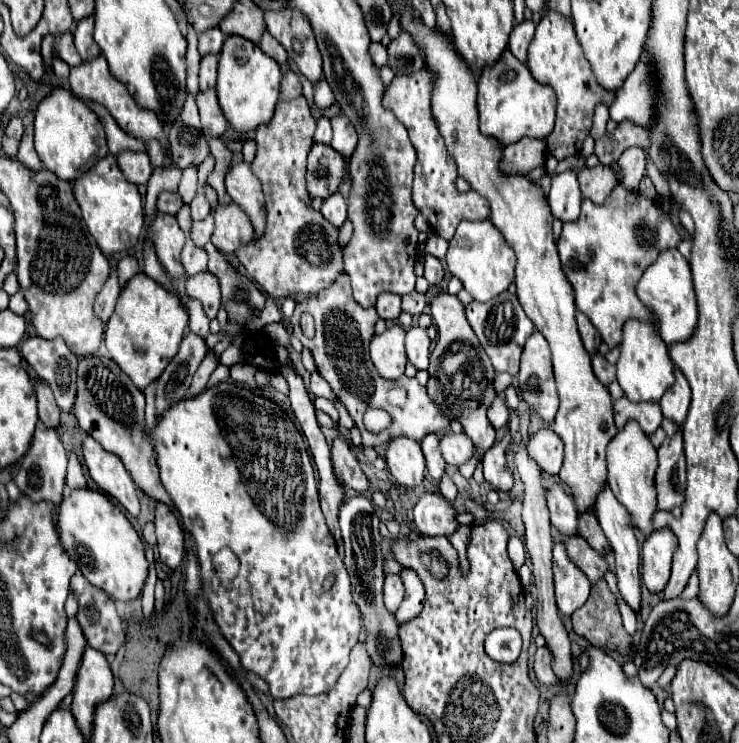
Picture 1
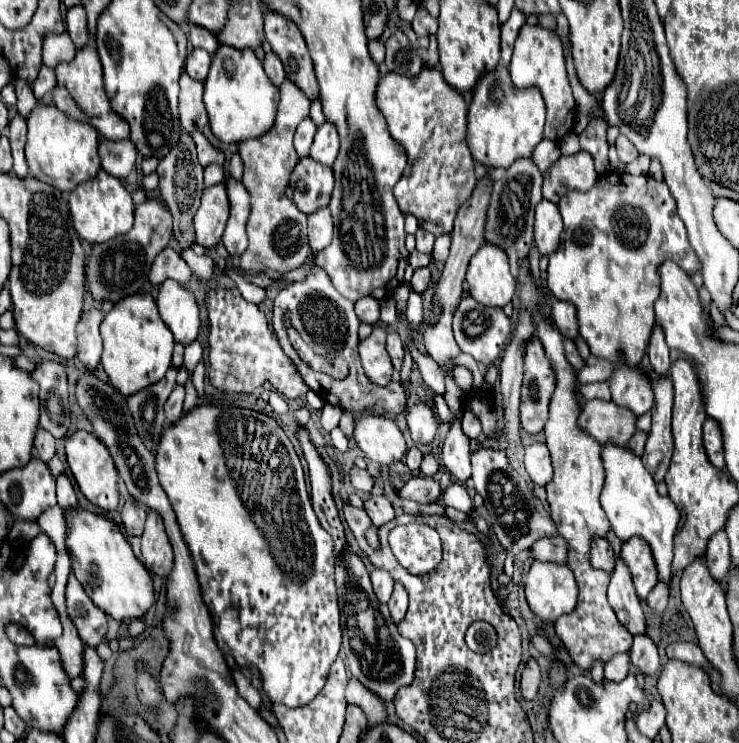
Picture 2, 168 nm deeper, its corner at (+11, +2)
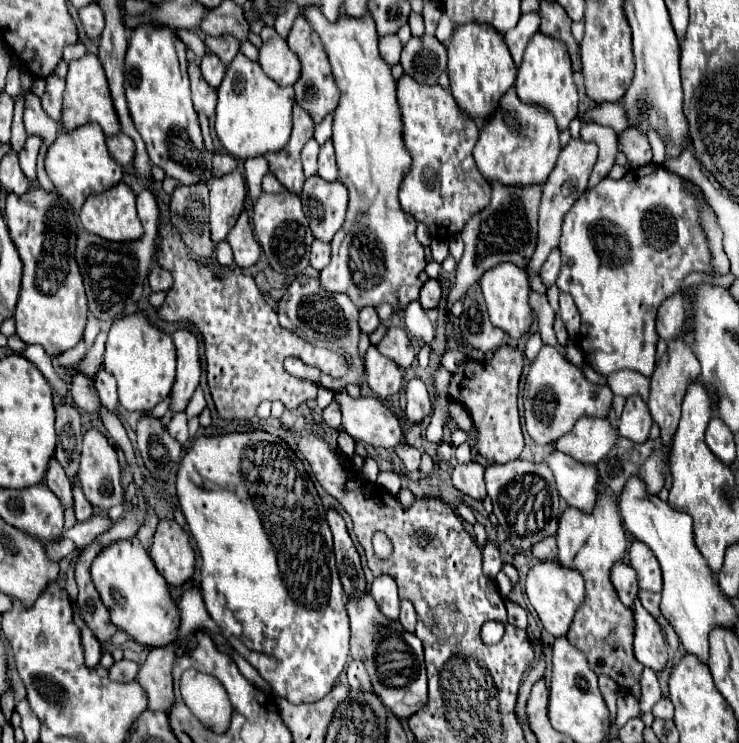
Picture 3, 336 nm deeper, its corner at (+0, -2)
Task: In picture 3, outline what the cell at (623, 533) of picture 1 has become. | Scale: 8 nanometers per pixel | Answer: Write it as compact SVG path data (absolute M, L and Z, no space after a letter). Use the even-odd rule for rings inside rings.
M636 600L634 604L634 620L636 620L636 634L634 634L636 660L658 674L664 670L668 662L664 632L660 630L652 614L642 608L640 600Z

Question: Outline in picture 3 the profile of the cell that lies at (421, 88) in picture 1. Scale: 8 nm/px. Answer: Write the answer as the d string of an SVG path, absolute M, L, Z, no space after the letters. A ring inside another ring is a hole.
M404 74L398 80L398 104L404 120L404 142L412 152L412 166L400 184L402 208L428 226L432 238L452 238L464 228L464 220L490 202L490 184L478 172L472 148L478 126L456 108L452 94L442 86L422 86Z

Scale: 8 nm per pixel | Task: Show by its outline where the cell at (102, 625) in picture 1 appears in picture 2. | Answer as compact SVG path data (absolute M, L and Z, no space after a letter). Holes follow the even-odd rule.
M71 574L67 582L67 612L85 646L97 646L107 634L107 614L97 608L79 580Z

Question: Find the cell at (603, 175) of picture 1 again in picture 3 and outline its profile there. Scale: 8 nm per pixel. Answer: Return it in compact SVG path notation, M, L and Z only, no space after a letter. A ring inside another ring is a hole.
M570 138L570 142L562 148L558 162L556 162L556 168L552 170L548 184L544 184L544 188L542 188L542 204L540 204L540 214L538 214L538 246L536 246L536 252L532 256L532 264L530 264L532 272L538 272L540 264L544 264L550 250L558 246L564 214L586 192L588 176L592 172L592 164L596 162L596 156L598 156L596 144L584 142L582 138Z

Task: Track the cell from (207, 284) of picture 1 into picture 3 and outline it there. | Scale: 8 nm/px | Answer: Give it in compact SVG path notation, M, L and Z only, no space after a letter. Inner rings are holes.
M178 330L172 336L176 344L176 380L172 386L172 400L170 400L170 412L182 412L186 410L194 390L198 388L200 380L200 358L198 358L198 338L188 330Z

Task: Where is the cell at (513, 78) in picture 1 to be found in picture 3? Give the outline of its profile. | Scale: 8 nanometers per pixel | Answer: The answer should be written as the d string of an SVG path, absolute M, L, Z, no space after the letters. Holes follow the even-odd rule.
M514 88L504 94L496 116L484 124L480 138L474 146L474 160L488 182L500 182L504 186L542 186L560 154L558 126L550 112L524 104L518 100Z

